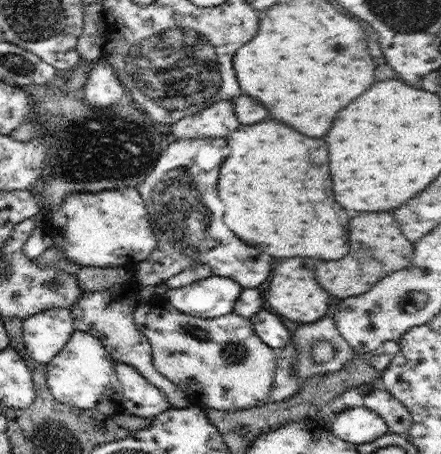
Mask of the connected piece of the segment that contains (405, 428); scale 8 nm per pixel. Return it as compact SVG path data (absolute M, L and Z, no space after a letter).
M372 389L364 396L364 406L380 414L390 433L407 435L412 425L412 418L407 407L397 400L388 390Z

